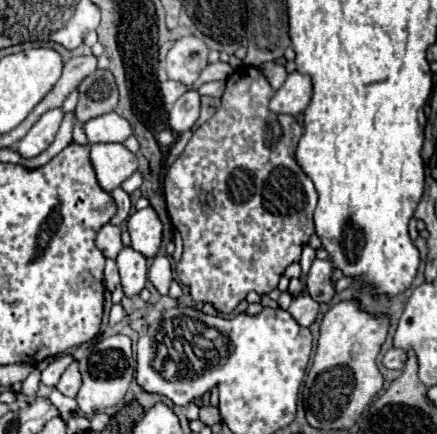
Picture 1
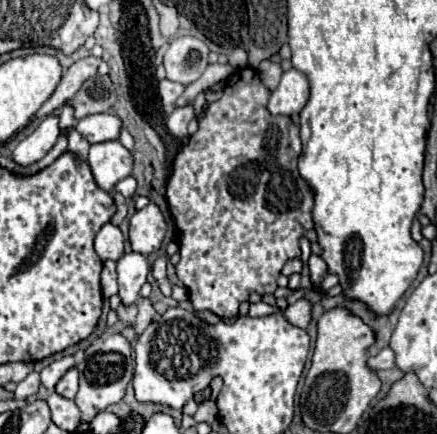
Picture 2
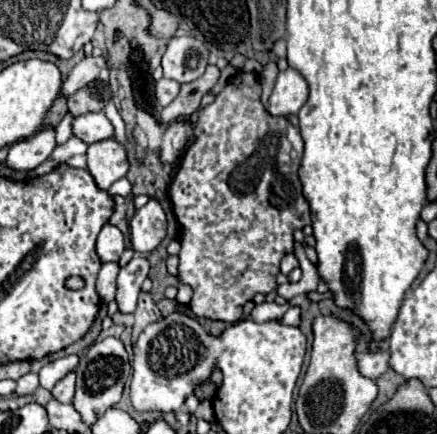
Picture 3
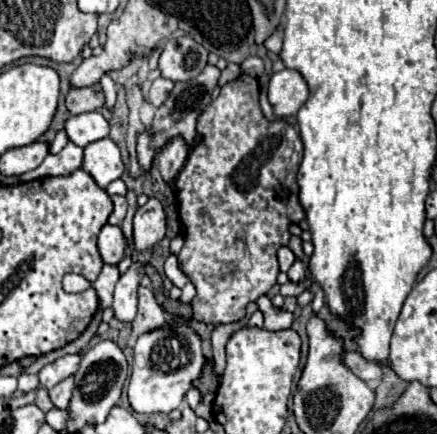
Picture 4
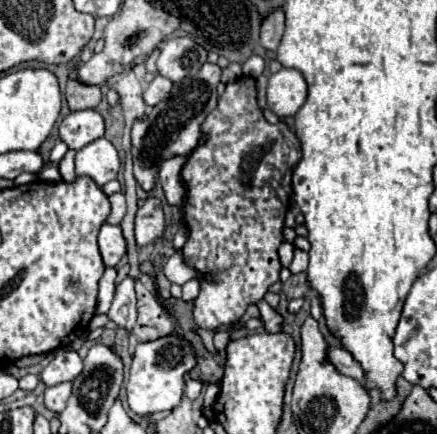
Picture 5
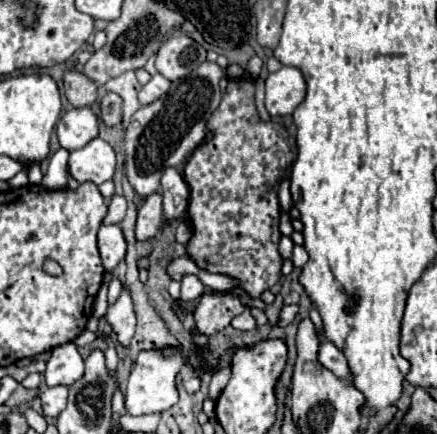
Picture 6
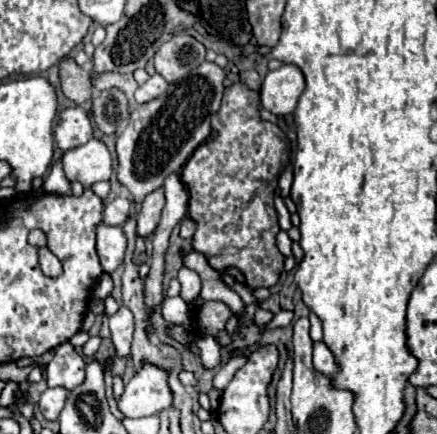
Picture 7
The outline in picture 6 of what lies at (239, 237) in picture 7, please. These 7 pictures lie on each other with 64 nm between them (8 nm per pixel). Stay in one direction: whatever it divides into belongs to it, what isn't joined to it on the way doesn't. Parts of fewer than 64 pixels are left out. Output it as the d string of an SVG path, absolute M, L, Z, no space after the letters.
M236 78L228 82L220 106L208 120L208 136L184 164L184 180L190 188L188 218L194 228L194 234L188 242L190 258L208 272L212 272L212 264L220 262L220 272L238 278L242 288L252 298L260 298L260 294L272 288L282 276L280 270L284 260L278 254L278 240L280 240L278 186L290 174L290 166L286 162L288 154L290 146L286 138L282 138L282 134L278 132L278 124L262 122L256 112L254 82L246 78Z

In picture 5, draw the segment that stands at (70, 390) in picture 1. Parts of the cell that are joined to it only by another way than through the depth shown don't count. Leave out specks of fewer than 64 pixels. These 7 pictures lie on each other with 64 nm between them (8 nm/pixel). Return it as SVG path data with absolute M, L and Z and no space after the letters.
M56 384L52 388L46 388L44 392L44 406L54 412L54 414L60 414L64 410L64 404L68 402L68 396L70 396L70 390L72 390L72 384Z

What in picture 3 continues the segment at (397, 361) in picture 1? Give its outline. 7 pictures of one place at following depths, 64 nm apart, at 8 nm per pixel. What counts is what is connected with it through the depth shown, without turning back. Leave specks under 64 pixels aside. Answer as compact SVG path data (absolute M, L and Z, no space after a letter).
M382 348L376 354L360 354L360 350L356 350L354 356L360 374L370 380L378 380L388 370L388 348Z

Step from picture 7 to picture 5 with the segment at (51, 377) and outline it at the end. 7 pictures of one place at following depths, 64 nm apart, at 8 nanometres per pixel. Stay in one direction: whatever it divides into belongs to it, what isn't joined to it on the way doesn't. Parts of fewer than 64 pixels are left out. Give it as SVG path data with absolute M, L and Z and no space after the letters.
M58 348L54 352L52 362L42 372L42 382L46 386L56 386L60 382L72 382L82 372L82 358L76 350L70 348Z

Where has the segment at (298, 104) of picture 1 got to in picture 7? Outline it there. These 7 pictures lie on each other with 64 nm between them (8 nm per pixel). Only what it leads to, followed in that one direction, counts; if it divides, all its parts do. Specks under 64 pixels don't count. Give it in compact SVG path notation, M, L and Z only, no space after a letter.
M282 64L278 70L270 70L262 82L262 106L276 116L292 114L304 88L302 70L294 64Z

